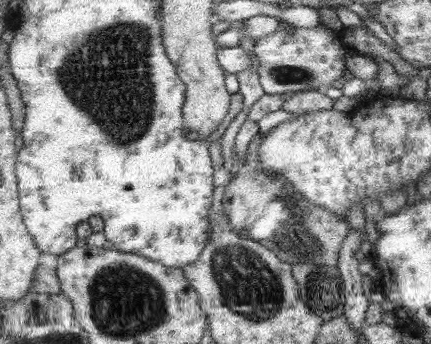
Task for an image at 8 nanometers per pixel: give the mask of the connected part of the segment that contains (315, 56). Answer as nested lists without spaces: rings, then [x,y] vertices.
[[[322,23],[311,28],[284,29],[277,26],[270,35],[257,39],[255,55],[259,58],[258,73],[266,94],[280,95],[281,93],[296,93],[327,89],[332,83],[344,77],[346,61],[342,39],[336,37],[333,29]]]

